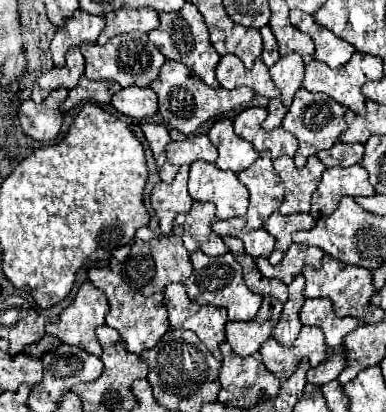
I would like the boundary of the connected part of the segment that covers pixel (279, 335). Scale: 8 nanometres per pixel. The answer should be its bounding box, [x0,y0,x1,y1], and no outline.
[273,275,305,347]

